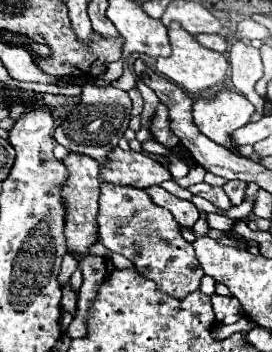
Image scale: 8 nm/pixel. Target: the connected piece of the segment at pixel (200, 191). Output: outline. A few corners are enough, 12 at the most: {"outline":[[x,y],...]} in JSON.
{"outline":[[206,183],[192,185],[194,195],[202,195],[210,203],[230,209],[232,203],[222,187]]}

